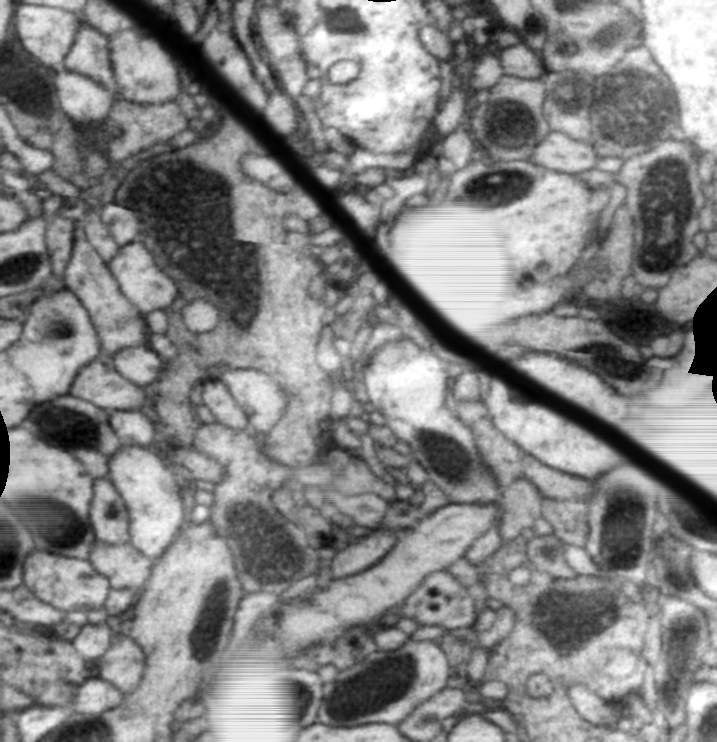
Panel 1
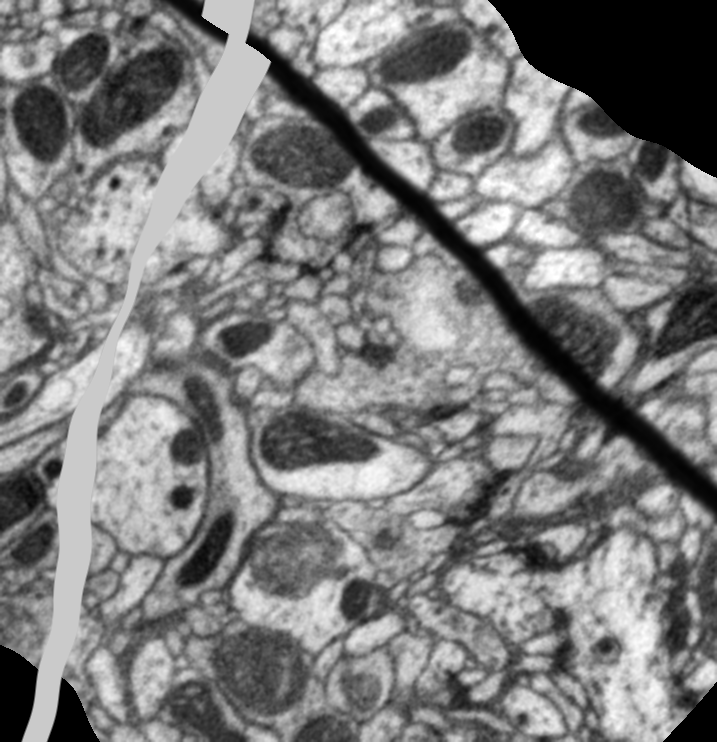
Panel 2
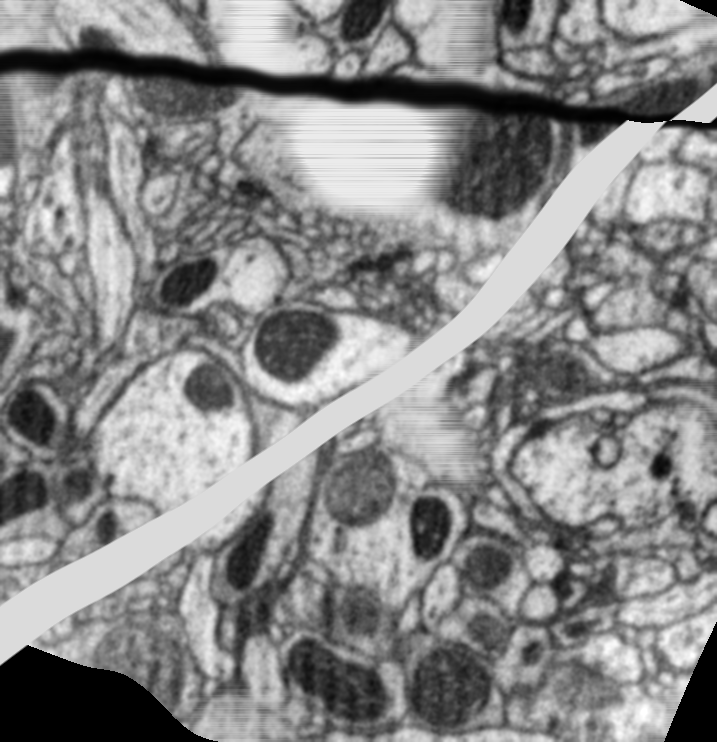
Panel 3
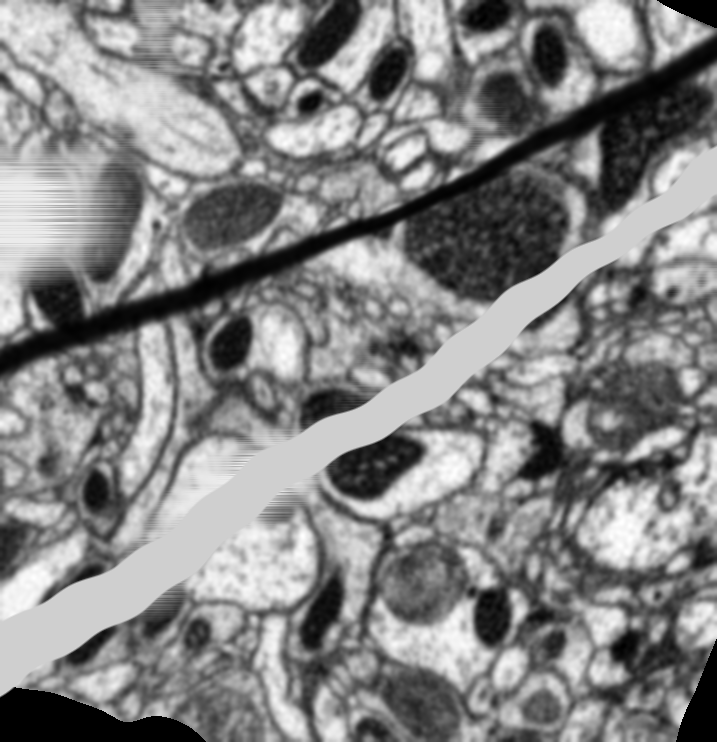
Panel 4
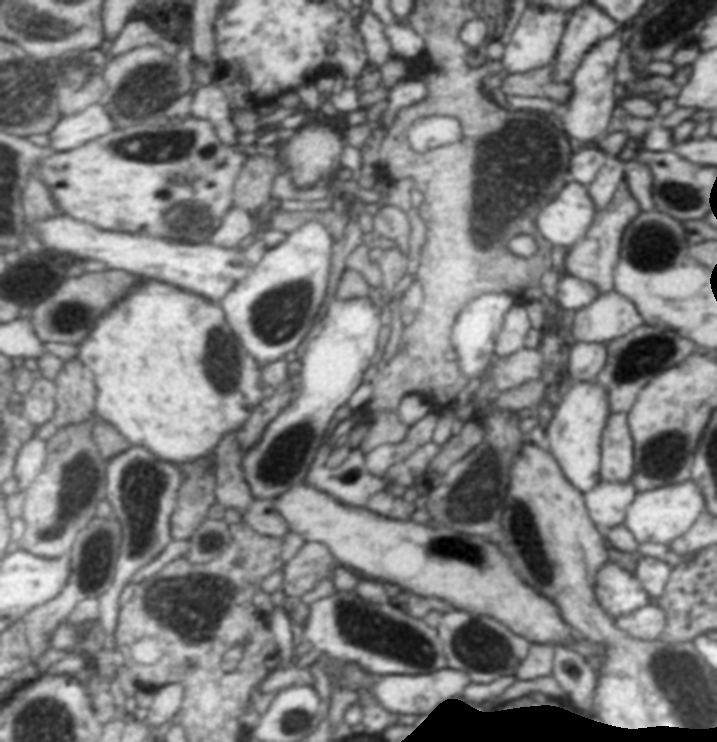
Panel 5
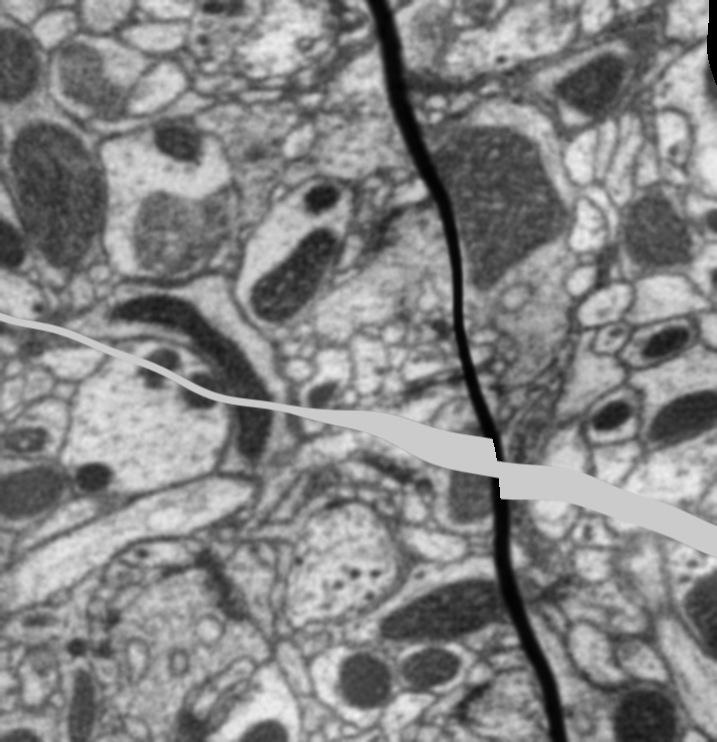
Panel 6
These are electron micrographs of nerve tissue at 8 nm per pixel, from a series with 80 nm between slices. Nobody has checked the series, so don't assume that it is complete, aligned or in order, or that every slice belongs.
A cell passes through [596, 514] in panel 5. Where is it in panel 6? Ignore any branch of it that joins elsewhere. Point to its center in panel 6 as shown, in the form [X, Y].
[612, 461]

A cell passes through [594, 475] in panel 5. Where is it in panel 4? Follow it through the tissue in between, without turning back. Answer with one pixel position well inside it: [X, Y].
[337, 129]

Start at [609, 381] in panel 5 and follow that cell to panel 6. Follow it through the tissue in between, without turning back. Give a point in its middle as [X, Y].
[652, 343]

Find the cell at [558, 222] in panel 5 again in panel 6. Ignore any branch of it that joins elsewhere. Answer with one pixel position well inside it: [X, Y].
[589, 234]

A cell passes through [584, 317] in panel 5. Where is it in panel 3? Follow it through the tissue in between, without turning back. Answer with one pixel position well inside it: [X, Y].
[390, 49]

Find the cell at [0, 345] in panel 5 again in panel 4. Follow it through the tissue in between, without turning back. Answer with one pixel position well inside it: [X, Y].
[269, 661]

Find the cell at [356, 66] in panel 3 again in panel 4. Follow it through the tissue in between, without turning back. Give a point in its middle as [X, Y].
[373, 126]

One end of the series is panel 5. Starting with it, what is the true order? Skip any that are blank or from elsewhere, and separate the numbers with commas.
5, 1, 3, 4, 2, 6

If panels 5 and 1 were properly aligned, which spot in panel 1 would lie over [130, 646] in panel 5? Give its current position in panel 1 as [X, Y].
[637, 655]

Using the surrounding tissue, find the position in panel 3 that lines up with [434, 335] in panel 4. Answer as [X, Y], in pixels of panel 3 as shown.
[423, 258]

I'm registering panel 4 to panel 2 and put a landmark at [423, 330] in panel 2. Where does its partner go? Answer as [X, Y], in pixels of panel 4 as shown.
[358, 261]

